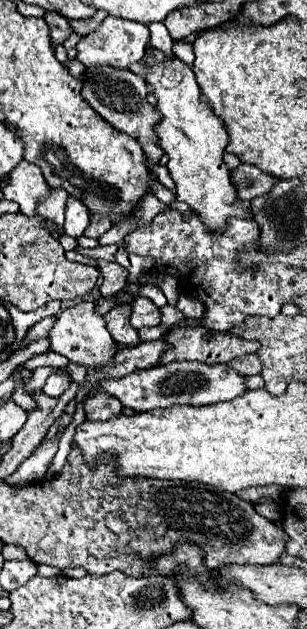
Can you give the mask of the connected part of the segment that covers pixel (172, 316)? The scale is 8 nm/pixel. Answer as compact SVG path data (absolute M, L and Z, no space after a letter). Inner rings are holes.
M170 304L162 306L162 308L160 308L160 314L162 314L160 326L164 326L164 328L172 328L172 326L176 326L176 324L180 324L180 322L186 320L184 314L182 314L176 306L170 306Z

